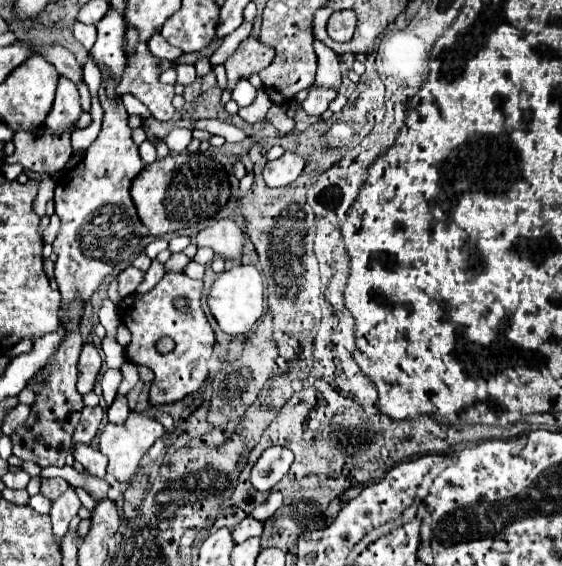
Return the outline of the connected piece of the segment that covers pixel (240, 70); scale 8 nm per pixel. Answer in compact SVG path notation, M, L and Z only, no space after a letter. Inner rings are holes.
M249 36L245 38L239 48L229 56L229 60L225 62L225 70L227 70L227 86L235 88L237 80L241 76L251 76L255 72L261 72L263 68L267 68L271 64L275 56L275 50L267 44L263 44L257 36Z

